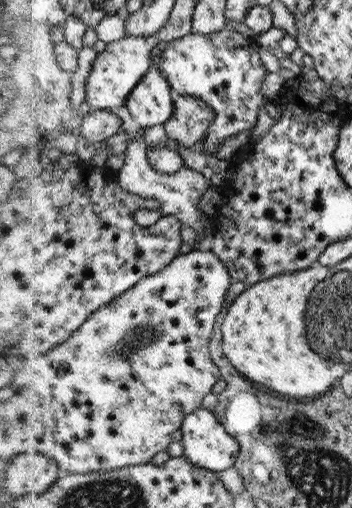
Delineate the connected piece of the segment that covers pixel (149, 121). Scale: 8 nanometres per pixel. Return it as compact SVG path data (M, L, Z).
M153 67L135 89L126 107L141 128L166 125L175 114L174 87L169 78L161 75L160 67Z

